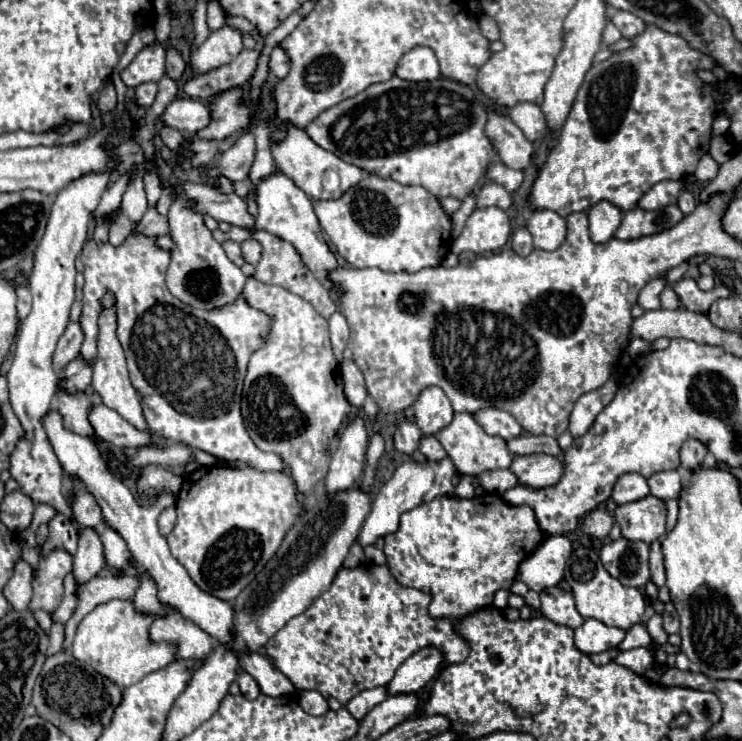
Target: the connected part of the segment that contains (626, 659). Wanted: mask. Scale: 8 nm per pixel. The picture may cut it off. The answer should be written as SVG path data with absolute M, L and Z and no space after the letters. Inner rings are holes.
M633 648L633 650L627 650L627 652L621 652L617 658L615 658L617 664L629 668L631 672L643 676L651 664L653 664L653 656L649 652L649 648Z

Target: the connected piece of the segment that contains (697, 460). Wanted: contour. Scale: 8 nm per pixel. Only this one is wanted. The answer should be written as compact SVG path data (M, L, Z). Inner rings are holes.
M687 440L681 448L681 466L687 470L697 470L703 464L707 448L697 440Z

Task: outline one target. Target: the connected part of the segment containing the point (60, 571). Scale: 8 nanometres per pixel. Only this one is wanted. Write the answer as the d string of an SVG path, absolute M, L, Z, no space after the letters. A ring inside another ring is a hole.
M53 550L49 556L41 556L39 570L33 576L35 608L53 614L63 598L63 578L71 568L73 556L65 550Z

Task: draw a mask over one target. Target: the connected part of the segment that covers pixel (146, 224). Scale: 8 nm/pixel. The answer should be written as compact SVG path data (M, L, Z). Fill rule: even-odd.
M149 208L145 212L145 216L139 220L139 224L134 228L134 232L145 234L145 236L163 236L169 232L169 224L167 218L161 216L155 208Z

